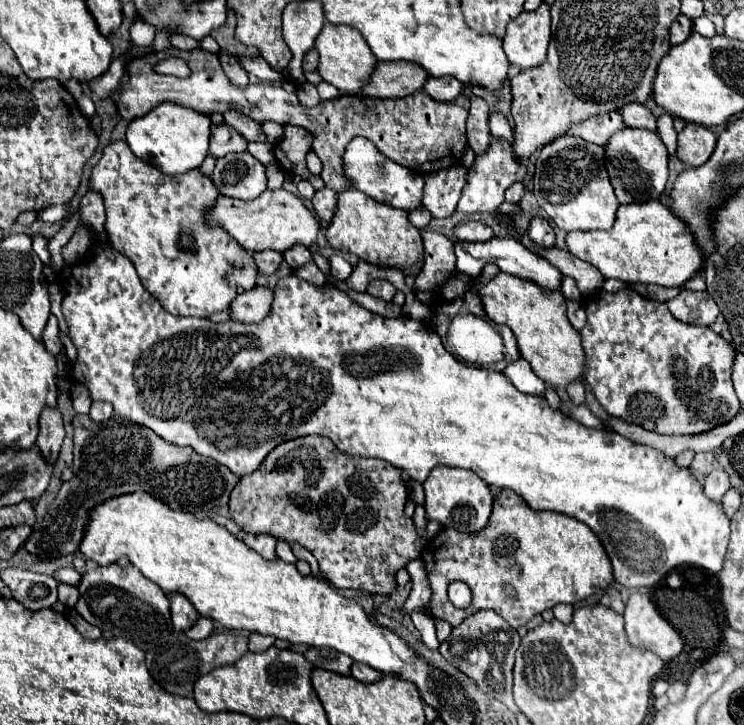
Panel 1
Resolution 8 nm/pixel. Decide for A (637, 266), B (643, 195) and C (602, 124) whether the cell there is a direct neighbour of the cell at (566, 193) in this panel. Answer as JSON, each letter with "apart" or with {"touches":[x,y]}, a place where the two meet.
{"A":{"touches":[598,230]},"B":{"touches":[609,177]},"C":{"touches":[586,140]}}

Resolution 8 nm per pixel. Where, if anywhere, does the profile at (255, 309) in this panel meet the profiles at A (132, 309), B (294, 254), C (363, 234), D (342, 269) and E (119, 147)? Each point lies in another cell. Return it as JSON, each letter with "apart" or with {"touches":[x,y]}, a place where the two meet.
{"A":{"touches":[262,319]},"B":"apart","C":"apart","D":"apart","E":{"touches":[238,295]}}

